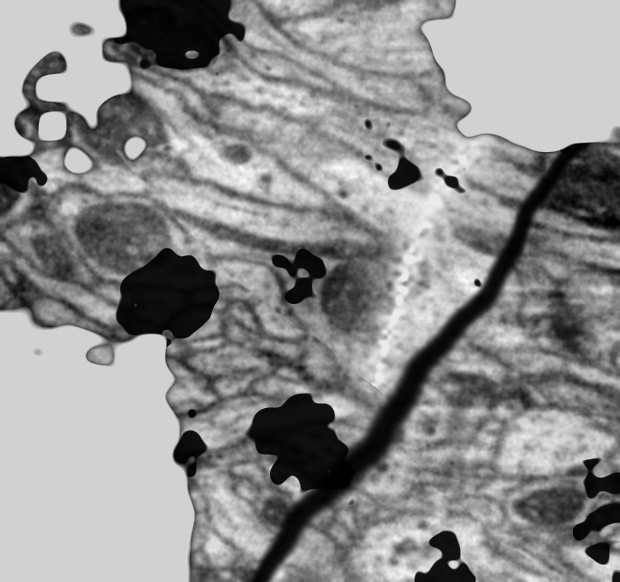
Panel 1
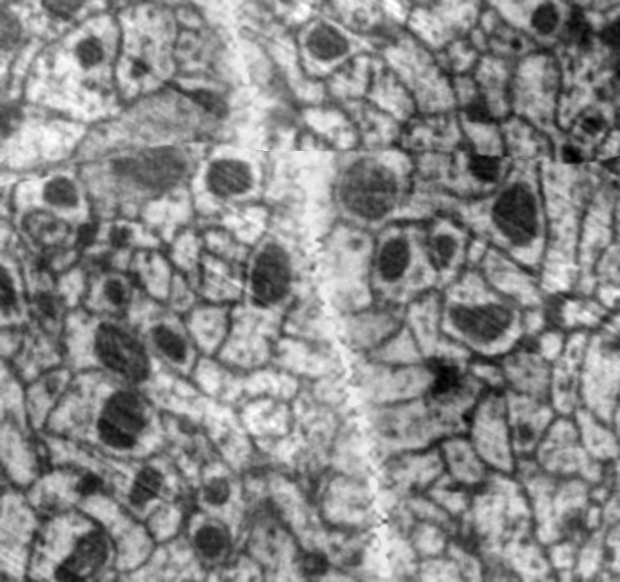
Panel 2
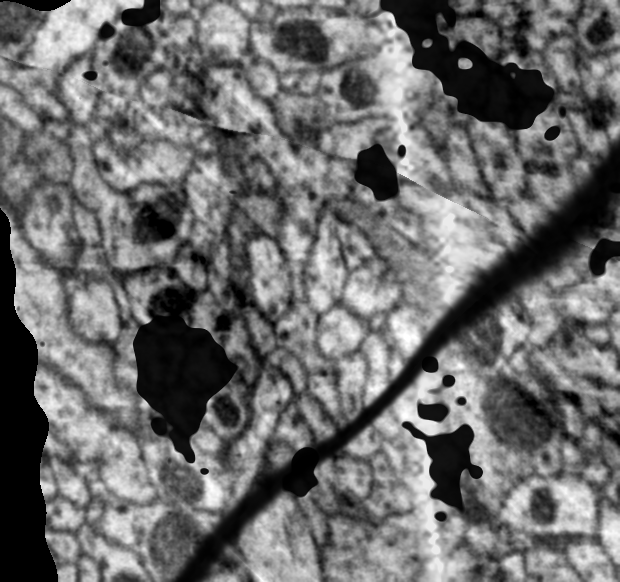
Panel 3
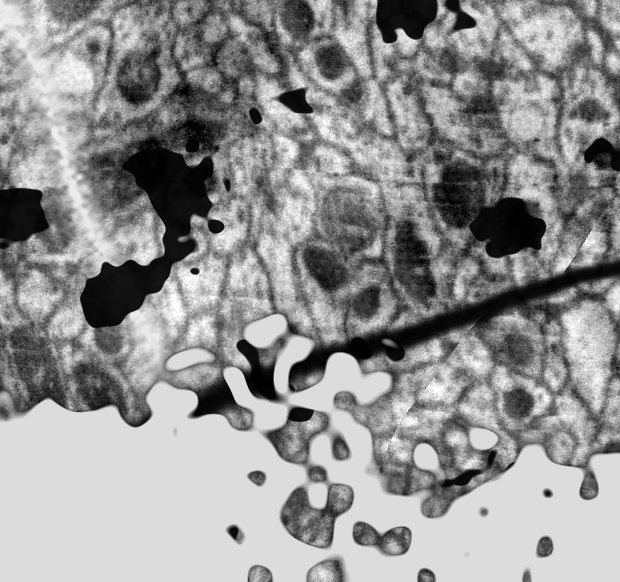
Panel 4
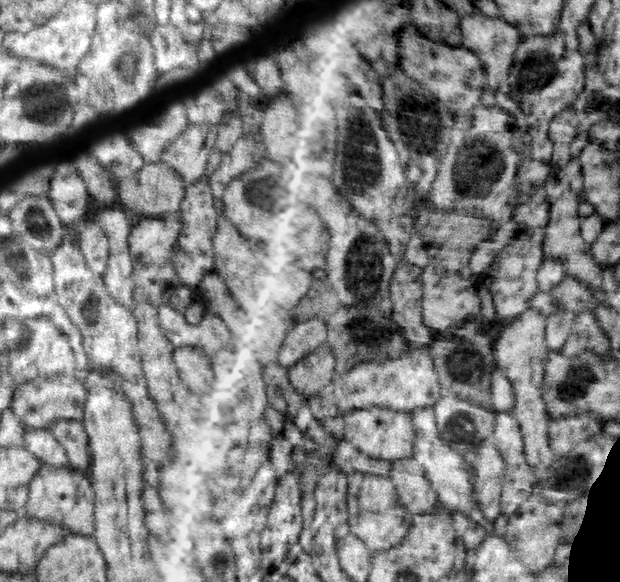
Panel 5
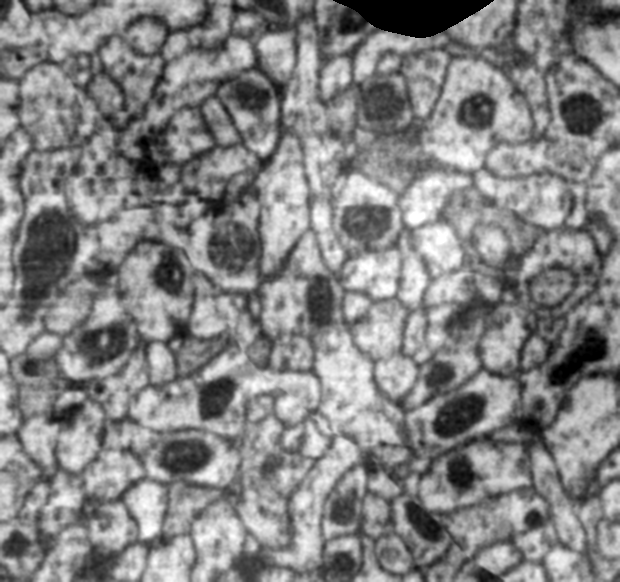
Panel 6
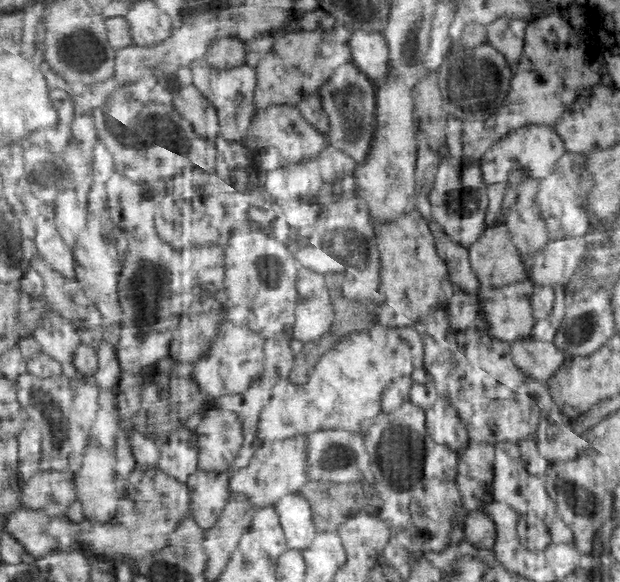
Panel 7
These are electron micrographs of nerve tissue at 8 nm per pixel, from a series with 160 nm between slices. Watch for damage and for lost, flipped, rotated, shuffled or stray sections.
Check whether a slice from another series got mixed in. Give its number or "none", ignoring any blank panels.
1

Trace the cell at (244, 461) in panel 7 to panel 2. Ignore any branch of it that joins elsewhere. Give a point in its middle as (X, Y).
(451, 361)

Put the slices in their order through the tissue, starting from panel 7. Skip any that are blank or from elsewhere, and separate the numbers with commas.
7, 6, 2, 4, 5, 3

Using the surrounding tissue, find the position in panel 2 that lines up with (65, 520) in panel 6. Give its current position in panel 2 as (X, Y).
(492, 496)

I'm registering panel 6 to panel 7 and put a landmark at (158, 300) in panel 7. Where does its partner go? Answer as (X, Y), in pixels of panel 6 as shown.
(49, 276)

